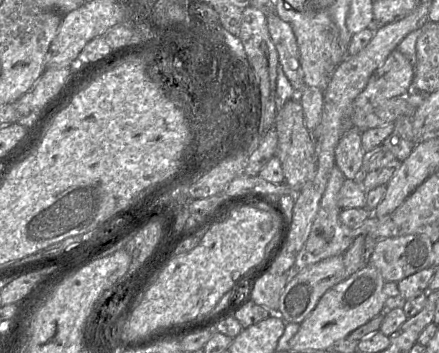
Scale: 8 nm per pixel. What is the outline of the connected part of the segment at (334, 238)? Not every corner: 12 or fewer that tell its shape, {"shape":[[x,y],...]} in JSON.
{"shape":[[334,165],[294,267],[342,255],[351,229],[339,220],[338,192],[347,180]]}

